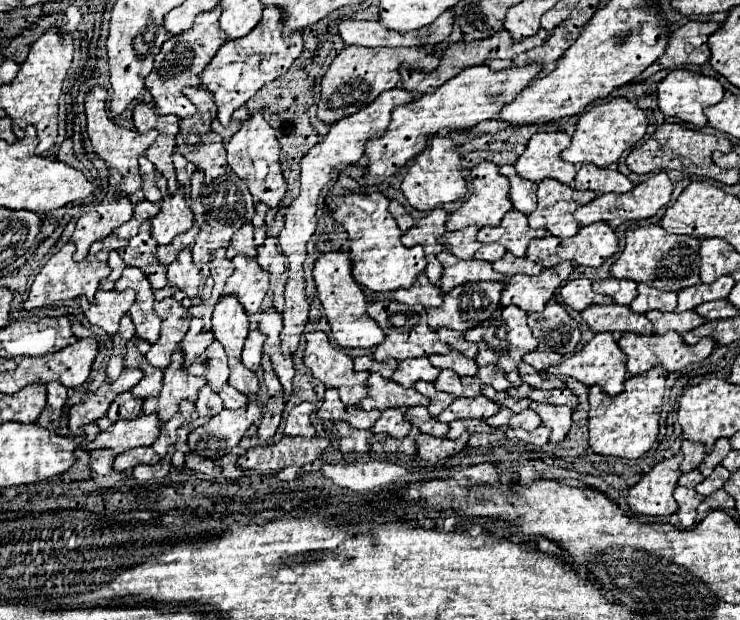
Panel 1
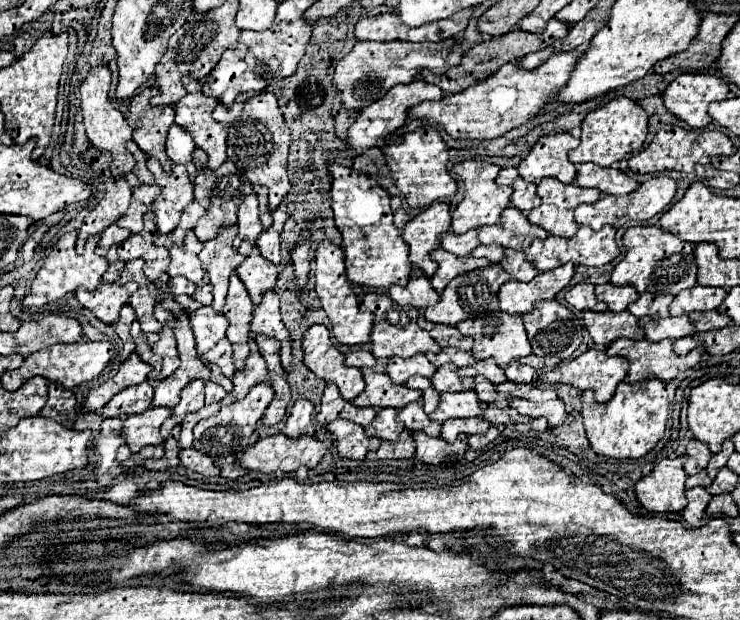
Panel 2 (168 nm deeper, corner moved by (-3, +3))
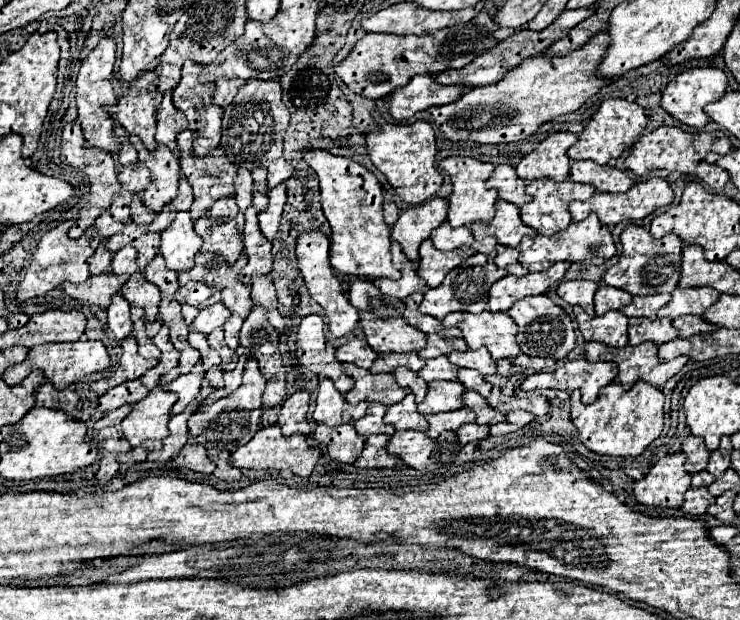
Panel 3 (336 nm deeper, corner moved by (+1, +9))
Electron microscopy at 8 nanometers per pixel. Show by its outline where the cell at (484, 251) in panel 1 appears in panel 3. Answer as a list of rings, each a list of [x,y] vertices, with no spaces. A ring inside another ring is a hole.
[[[485,237],[481,241],[473,241],[471,245],[473,245],[471,247],[473,251],[481,251],[481,253],[485,253],[489,257],[495,257],[495,245],[497,245],[497,241],[493,237]]]

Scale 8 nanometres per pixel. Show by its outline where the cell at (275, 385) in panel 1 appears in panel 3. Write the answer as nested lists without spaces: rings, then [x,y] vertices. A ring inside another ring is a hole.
[[[255,305],[245,319],[239,343],[251,351],[251,355],[259,363],[261,375],[265,375],[267,379],[263,405],[279,405],[285,399],[285,367],[279,353],[279,333],[269,325],[265,309],[261,309],[261,305]]]

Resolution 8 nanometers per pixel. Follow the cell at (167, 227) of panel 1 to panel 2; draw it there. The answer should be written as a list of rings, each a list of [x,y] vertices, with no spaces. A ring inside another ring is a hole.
[[[149,159],[147,166],[161,189],[161,197],[153,203],[157,229],[161,235],[169,235],[177,227],[183,209],[193,201],[193,185],[183,165],[173,165],[171,175],[166,175],[155,159]]]

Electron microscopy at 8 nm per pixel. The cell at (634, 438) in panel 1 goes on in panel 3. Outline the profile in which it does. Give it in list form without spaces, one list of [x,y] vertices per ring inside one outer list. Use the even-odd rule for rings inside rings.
[[[637,381],[629,391],[625,391],[621,383],[609,383],[599,391],[595,403],[583,405],[579,391],[571,391],[571,421],[577,427],[583,445],[593,453],[635,457],[663,431],[663,393],[645,381]]]

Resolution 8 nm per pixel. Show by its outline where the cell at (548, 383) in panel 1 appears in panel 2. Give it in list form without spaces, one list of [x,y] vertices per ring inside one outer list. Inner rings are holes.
[[[513,361],[509,363],[505,375],[509,381],[515,381],[515,383],[531,383],[535,377],[535,371],[531,367],[523,367],[519,361]]]

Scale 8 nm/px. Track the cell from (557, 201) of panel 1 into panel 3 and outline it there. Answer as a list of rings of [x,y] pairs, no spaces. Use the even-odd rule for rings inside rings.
[[[551,179],[531,181],[525,191],[533,199],[521,207],[521,221],[541,235],[553,235],[567,229],[571,223],[567,205],[575,199],[585,201],[595,193],[593,185],[573,181],[555,183]]]

